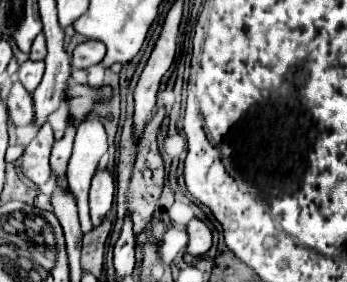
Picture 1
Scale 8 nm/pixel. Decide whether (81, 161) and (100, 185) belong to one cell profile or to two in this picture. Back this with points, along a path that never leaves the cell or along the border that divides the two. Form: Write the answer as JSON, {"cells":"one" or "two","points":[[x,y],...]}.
{"cells":"two","points":[[94,227],[90,215],[89,192],[93,174],[95,173],[95,170],[99,166],[101,166]]}

